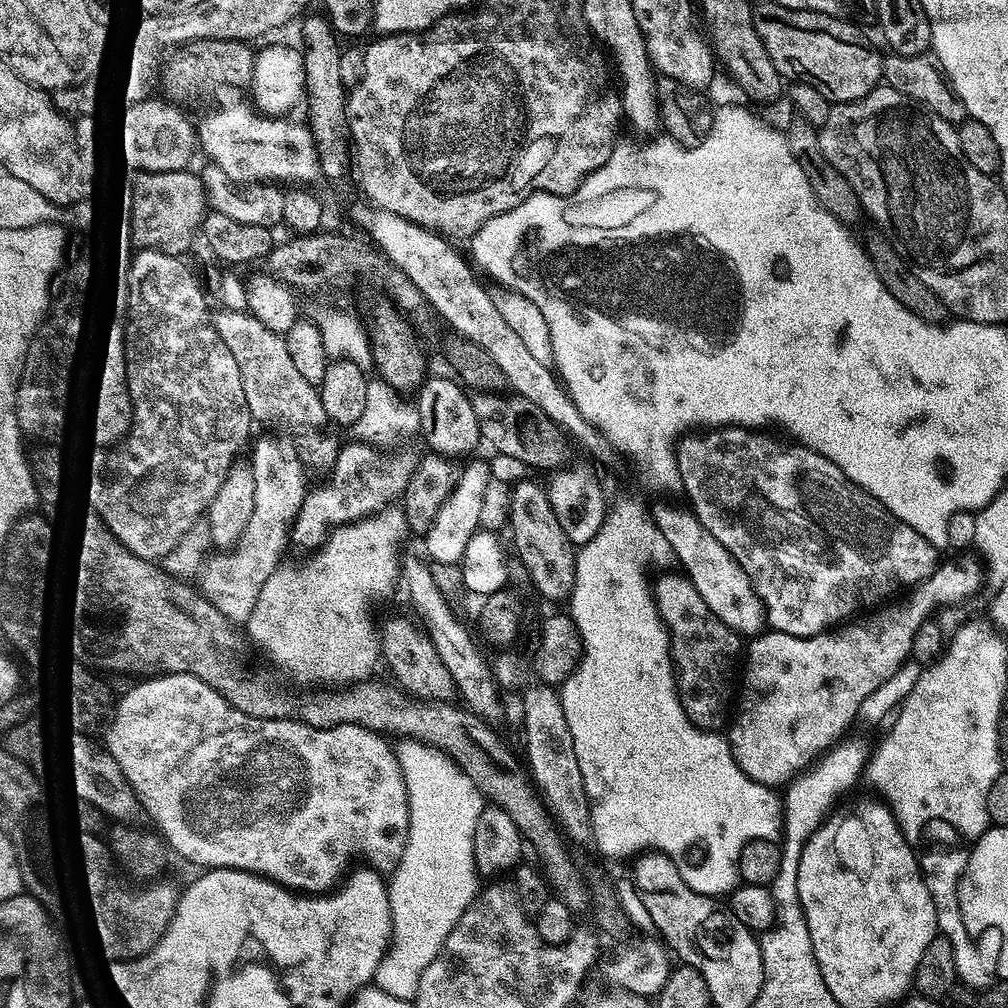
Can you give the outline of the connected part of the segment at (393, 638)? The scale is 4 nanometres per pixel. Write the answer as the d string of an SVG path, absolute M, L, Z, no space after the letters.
M396 616L382 626L382 660L392 667L395 683L407 695L425 702L448 702L457 695L457 685L423 627L415 628L404 616Z

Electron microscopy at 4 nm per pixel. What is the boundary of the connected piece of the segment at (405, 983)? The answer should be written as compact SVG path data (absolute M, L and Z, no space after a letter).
M416 738L409 739L405 744L408 745L406 745L404 749L399 749L398 759L401 763L401 767L404 769L404 781L406 782L406 786L410 787L411 784L426 784L426 810L428 810L428 814L434 816L434 818L436 818L436 816L438 816L438 818L444 818L444 816L448 818L448 816L452 816L452 820L458 820L458 822L460 822L460 830L456 830L456 840L460 840L460 848L464 848L464 850L460 850L460 856L458 856L458 854L456 854L456 856L404 856L400 859L400 863L395 869L395 872L397 871L396 877L390 880L388 884L388 901L392 907L392 939L390 941L390 947L376 971L374 984L375 987L381 988L381 990L387 992L387 994L392 994L400 999L412 1000L413 997L419 993L421 974L430 966L430 962L434 962L437 956L440 955L448 936L452 933L456 924L462 918L462 914L468 909L470 902L476 897L477 891L481 887L482 880L478 875L476 858L475 856L470 856L470 838L468 838L468 834L470 834L470 832L477 832L474 826L474 818L480 818L483 814L486 800L482 795L482 789L479 785L468 776L468 773L464 771L460 764L443 748L433 746L428 742L421 742Z

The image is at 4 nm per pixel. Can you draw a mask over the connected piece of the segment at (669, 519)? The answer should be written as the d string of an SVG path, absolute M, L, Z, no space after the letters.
M660 508L655 509L654 519L672 548L673 557L677 561L680 559L681 566L688 571L688 576L692 579L690 587L702 594L702 602L710 606L720 621L741 634L759 634L765 631L766 609L756 595L750 578L730 554L730 550L726 550L726 546L722 546L722 542L718 542L710 530L700 525L699 518L688 510L683 512L680 508Z

